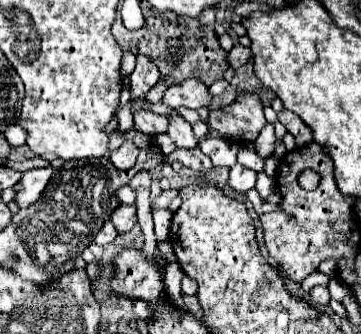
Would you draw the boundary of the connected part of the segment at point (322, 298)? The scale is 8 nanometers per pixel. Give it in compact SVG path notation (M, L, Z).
M315 286L309 294L311 294L311 300L315 304L319 304L319 306L327 306L329 304L329 290L327 290L327 286Z

